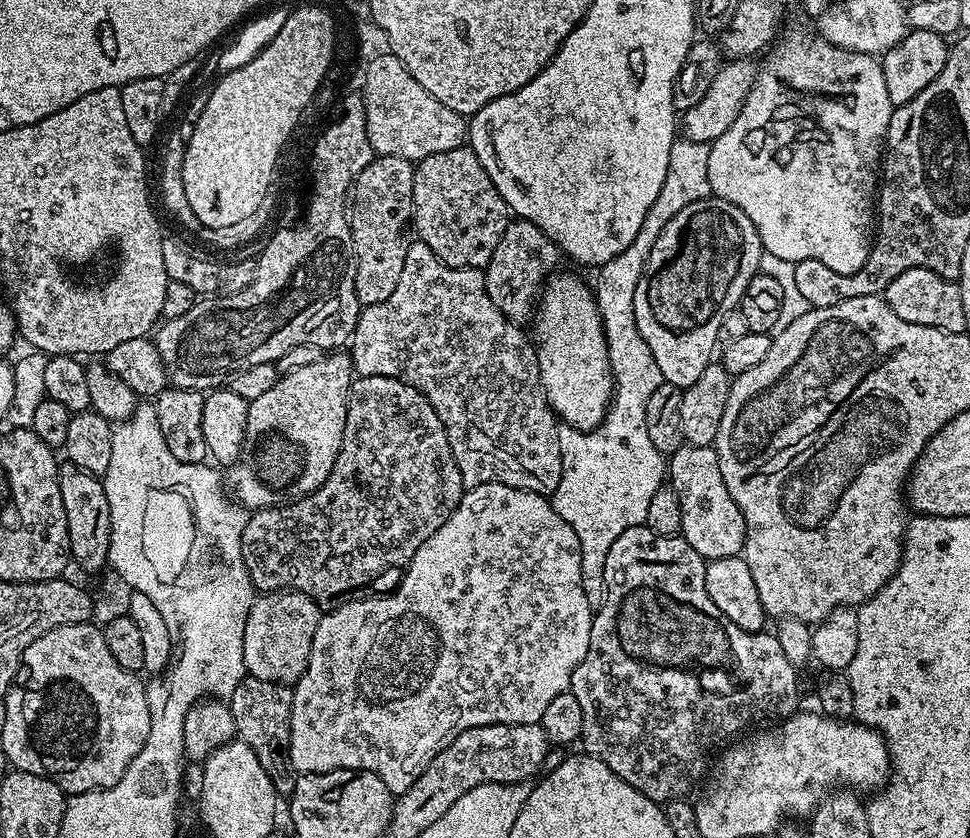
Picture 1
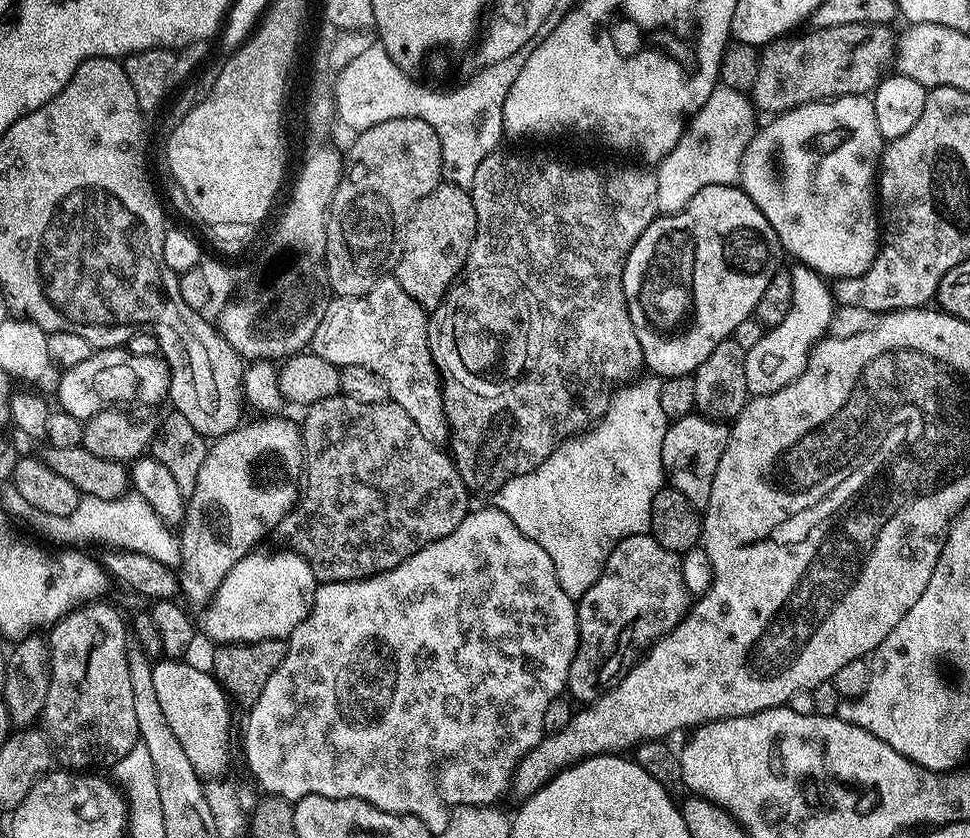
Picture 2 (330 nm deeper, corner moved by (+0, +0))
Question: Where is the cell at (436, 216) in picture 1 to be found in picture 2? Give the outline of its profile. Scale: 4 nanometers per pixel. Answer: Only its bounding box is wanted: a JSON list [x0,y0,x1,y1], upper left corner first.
[394,182,476,310]

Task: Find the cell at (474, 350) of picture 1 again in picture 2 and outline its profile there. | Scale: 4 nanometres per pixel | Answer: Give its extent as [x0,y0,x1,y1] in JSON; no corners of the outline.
[310,278,450,446]

